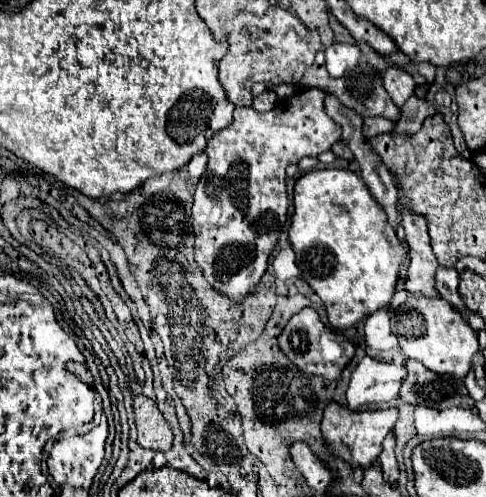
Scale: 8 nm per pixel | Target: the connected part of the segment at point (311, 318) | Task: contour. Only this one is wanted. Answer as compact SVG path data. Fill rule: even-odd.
M302 309L300 313L296 313L296 315L288 321L288 325L284 327L284 331L282 331L282 335L280 335L278 341L280 341L280 347L282 347L282 351L286 353L286 357L288 357L294 365L298 365L302 371L314 373L314 375L322 375L324 379L338 379L340 373L342 373L342 369L346 367L346 363L348 363L348 361L352 359L352 355L354 355L354 345L346 339L346 341L342 343L341 349L339 342L334 339L329 332L324 331L322 333L322 331L324 331L324 323L320 321L318 313L316 313L314 309Z

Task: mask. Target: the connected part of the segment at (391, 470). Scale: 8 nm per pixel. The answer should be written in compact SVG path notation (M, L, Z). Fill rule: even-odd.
M390 431L384 439L384 445L382 445L382 453L378 455L378 461L382 463L382 469L384 469L384 479L386 481L396 481L398 479L398 461L396 461L396 455L394 455L394 447L396 447L396 435L394 431Z

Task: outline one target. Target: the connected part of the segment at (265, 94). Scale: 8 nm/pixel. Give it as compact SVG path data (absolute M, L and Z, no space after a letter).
M266 89L266 91L262 91L260 95L254 97L254 107L256 107L256 111L260 109L260 111L264 113L264 111L274 109L274 107L276 107L276 101L278 101L276 93L274 93L272 89Z

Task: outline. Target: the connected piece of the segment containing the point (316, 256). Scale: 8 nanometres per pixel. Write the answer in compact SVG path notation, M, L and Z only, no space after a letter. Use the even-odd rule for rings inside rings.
M314 169L302 175L294 187L294 215L290 225L290 243L296 251L300 277L318 293L322 299L328 321L336 329L348 329L356 321L372 315L392 301L394 287L398 281L400 265L408 251L400 245L394 229L390 227L386 213L372 199L368 187L350 169Z

